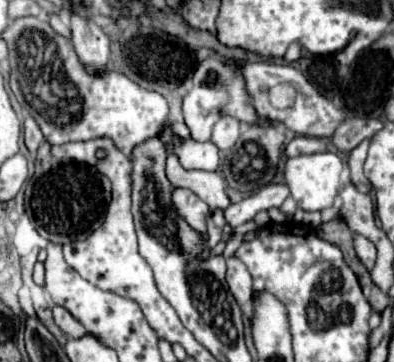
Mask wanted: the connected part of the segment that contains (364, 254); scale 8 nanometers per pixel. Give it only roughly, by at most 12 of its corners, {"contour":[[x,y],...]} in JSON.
{"contour":[[353,236],[355,252],[367,270],[375,266],[375,246],[367,238]]}

